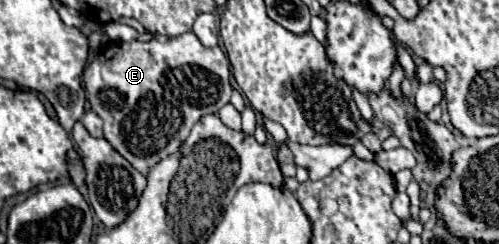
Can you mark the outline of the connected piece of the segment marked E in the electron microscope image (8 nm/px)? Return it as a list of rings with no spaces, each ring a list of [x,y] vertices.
[[[192,32],[168,42],[112,42],[84,68],[84,88],[92,110],[104,120],[104,138],[146,176],[156,162],[178,152],[182,142],[188,138],[190,128],[202,116],[216,114],[224,104],[228,104],[232,92],[230,62],[218,46],[204,48]]]

